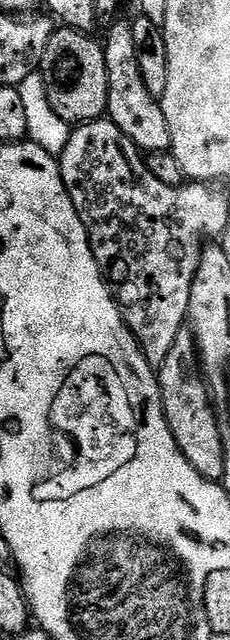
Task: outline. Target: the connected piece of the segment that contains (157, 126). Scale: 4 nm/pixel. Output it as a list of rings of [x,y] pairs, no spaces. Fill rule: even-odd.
[[[117,21],[109,29],[109,34],[103,37],[105,50],[105,62],[107,63],[107,117],[114,121],[127,135],[127,139],[133,141],[138,150],[145,149],[146,154],[163,153],[171,146],[171,131],[167,131],[167,115],[163,115],[163,107],[160,100],[147,91],[147,83],[143,83],[143,71],[139,71],[139,37],[125,21]]]

